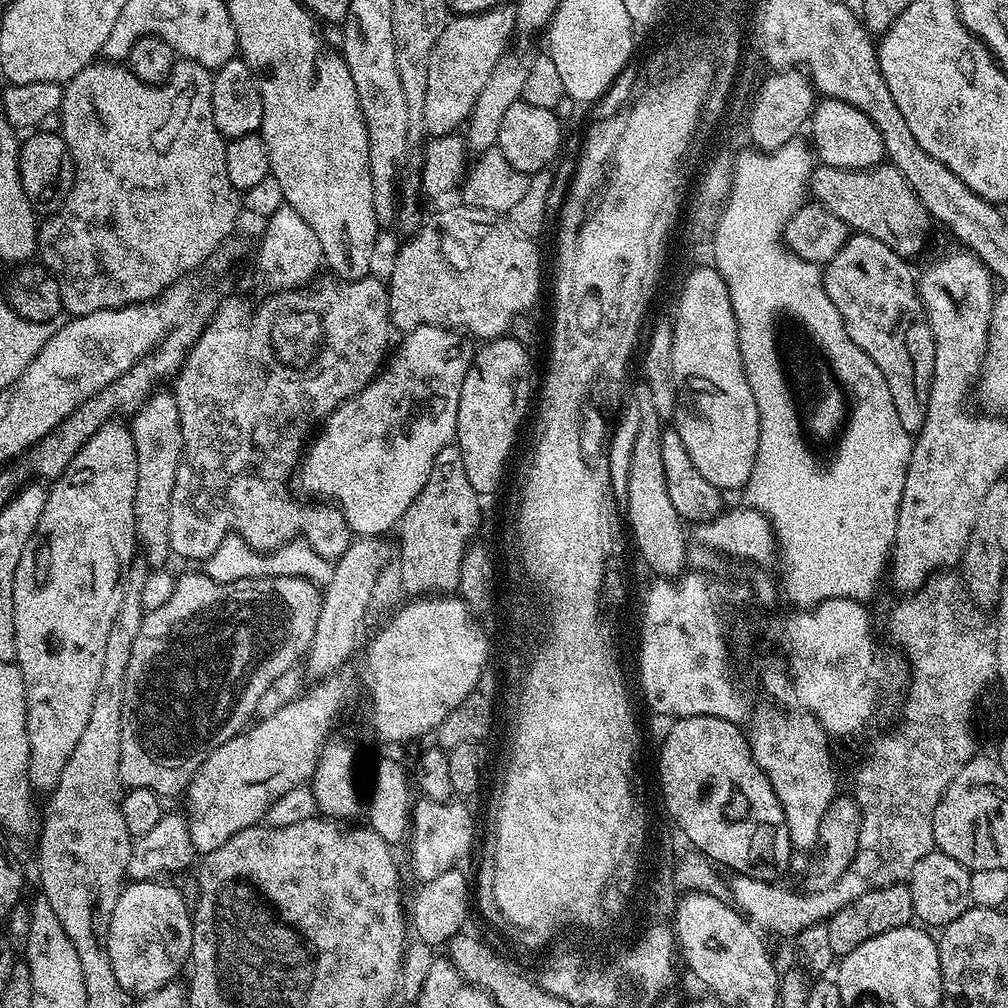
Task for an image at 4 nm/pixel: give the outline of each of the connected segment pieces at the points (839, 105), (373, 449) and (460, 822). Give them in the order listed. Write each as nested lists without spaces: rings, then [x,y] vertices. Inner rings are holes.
[[[821,99],[812,109],[811,126],[810,144],[821,165],[844,169],[870,169],[881,163],[880,132],[872,120],[857,108],[840,100]]]
[[[435,324],[413,328],[405,336],[408,337],[401,342],[396,357],[394,352],[380,375],[359,396],[341,404],[327,417],[322,434],[317,435],[316,450],[299,481],[302,492],[335,502],[347,518],[348,527],[360,538],[383,537],[388,534],[384,532],[403,521],[408,507],[424,489],[440,452],[453,443],[458,432],[460,395],[470,367],[470,356],[460,345],[461,337]]]
[[[427,798],[417,799],[413,803],[406,849],[412,855],[412,872],[417,876],[417,881],[446,874],[446,870],[457,867],[461,863],[459,860],[471,850],[476,840],[476,824],[472,821],[471,810],[464,804],[467,803]]]

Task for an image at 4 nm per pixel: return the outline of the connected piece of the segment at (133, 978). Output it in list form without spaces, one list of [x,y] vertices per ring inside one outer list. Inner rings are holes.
[[[142,880],[139,882],[132,882],[125,887],[124,891],[120,893],[118,902],[114,906],[114,918],[110,918],[110,930],[108,931],[108,949],[110,950],[110,966],[114,966],[114,974],[118,977],[118,986],[122,986],[122,990],[126,994],[143,994],[146,992],[153,992],[162,987],[163,984],[173,983],[177,979],[176,971],[180,967],[189,963],[192,954],[192,917],[193,913],[190,911],[190,904],[184,901],[184,896],[176,888],[171,888],[170,885],[164,884],[168,882],[157,882],[156,880]]]

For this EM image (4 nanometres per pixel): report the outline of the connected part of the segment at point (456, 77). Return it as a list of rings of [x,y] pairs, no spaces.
[[[501,6],[485,12],[456,14],[449,19],[442,38],[438,38],[430,54],[430,78],[424,103],[429,137],[451,136],[469,123],[478,94],[486,90],[498,62],[509,51],[508,43],[517,35],[517,15],[515,7]]]

